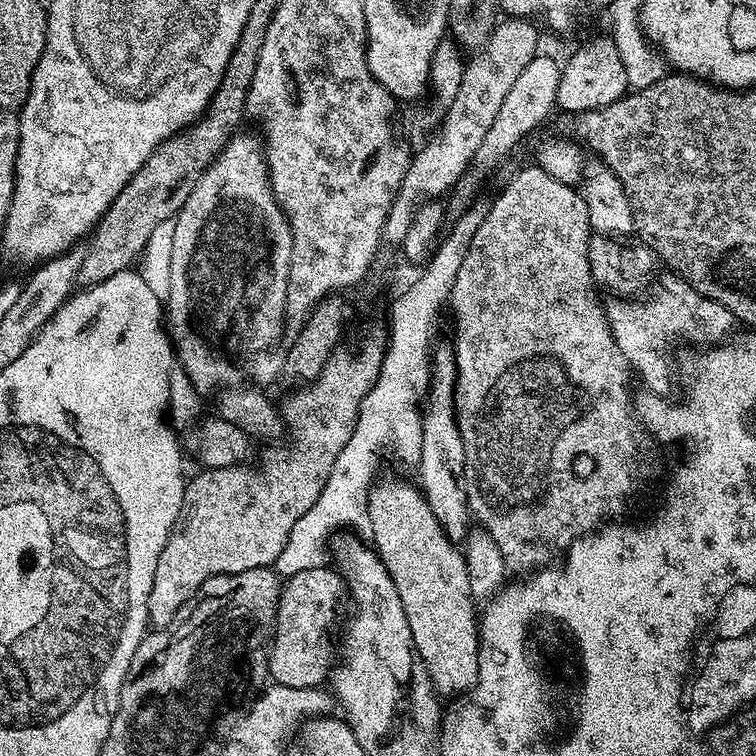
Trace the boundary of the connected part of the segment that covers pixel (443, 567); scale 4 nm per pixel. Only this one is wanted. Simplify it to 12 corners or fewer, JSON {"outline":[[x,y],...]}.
{"outline":[[415,483],[368,495],[371,543],[441,697],[480,673],[464,553]]}

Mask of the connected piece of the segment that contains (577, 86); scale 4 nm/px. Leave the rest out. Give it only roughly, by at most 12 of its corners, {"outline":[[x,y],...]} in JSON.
{"outline":[[600,36],[563,61],[564,114],[629,91],[622,48]]}

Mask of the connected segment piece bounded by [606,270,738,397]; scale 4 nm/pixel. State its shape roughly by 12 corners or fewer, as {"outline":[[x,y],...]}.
{"outline":[[665,271],[649,300],[607,301],[608,325],[653,396],[672,343],[715,346],[738,321]]}

